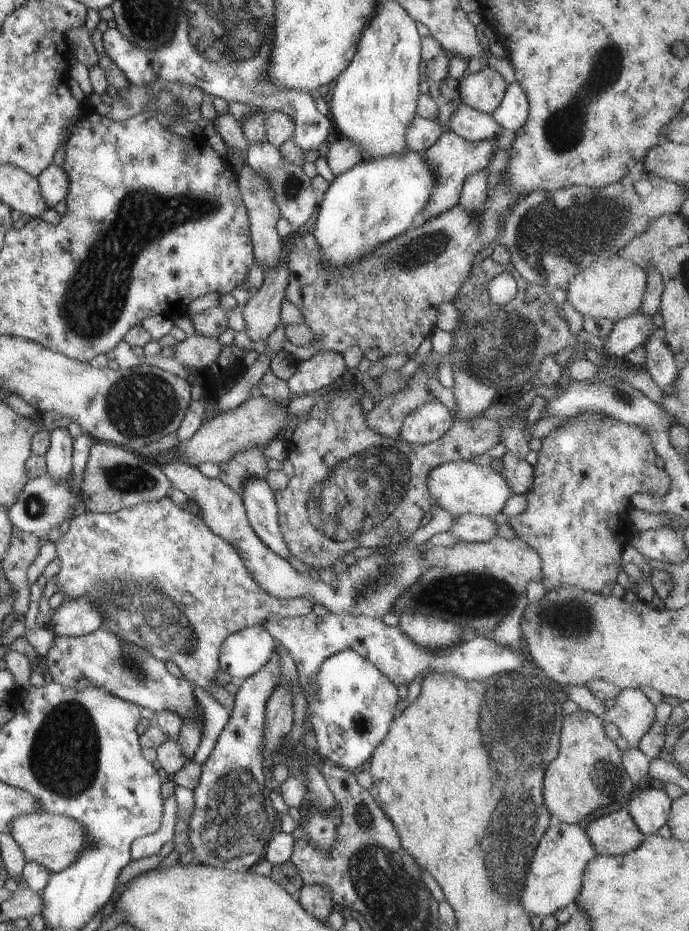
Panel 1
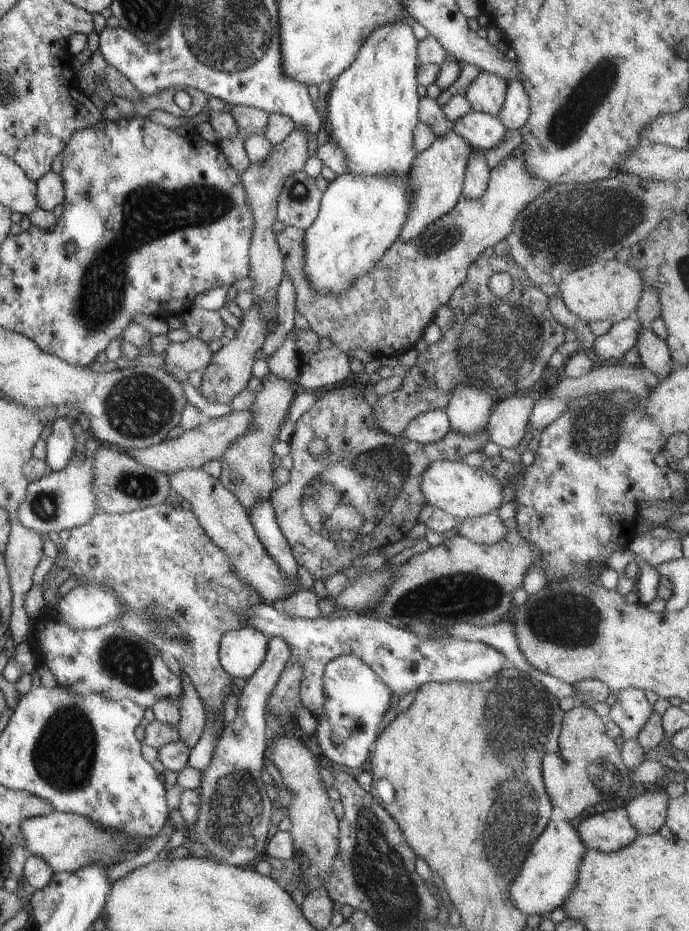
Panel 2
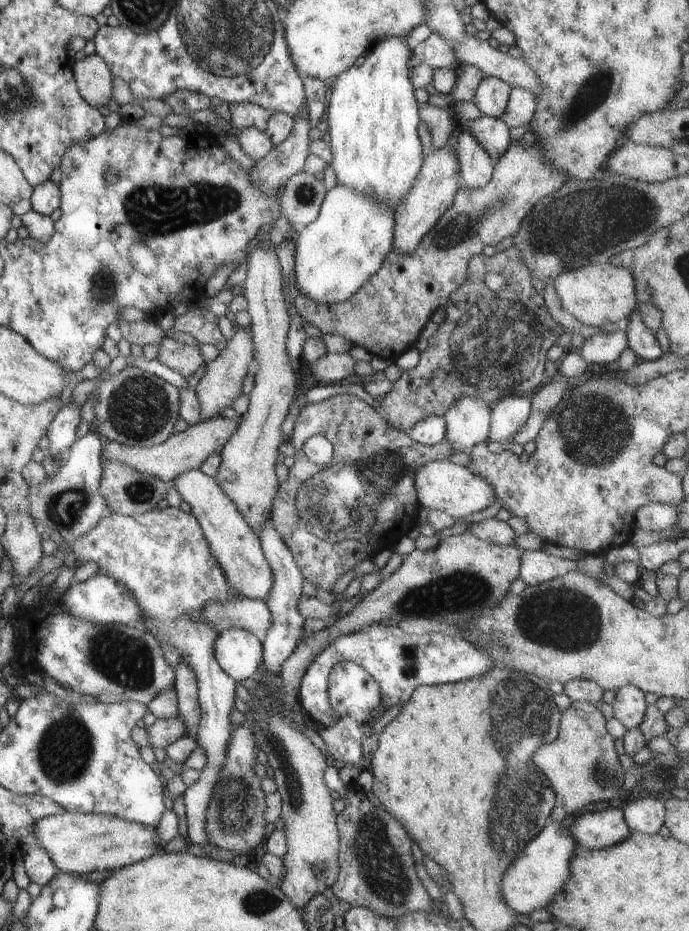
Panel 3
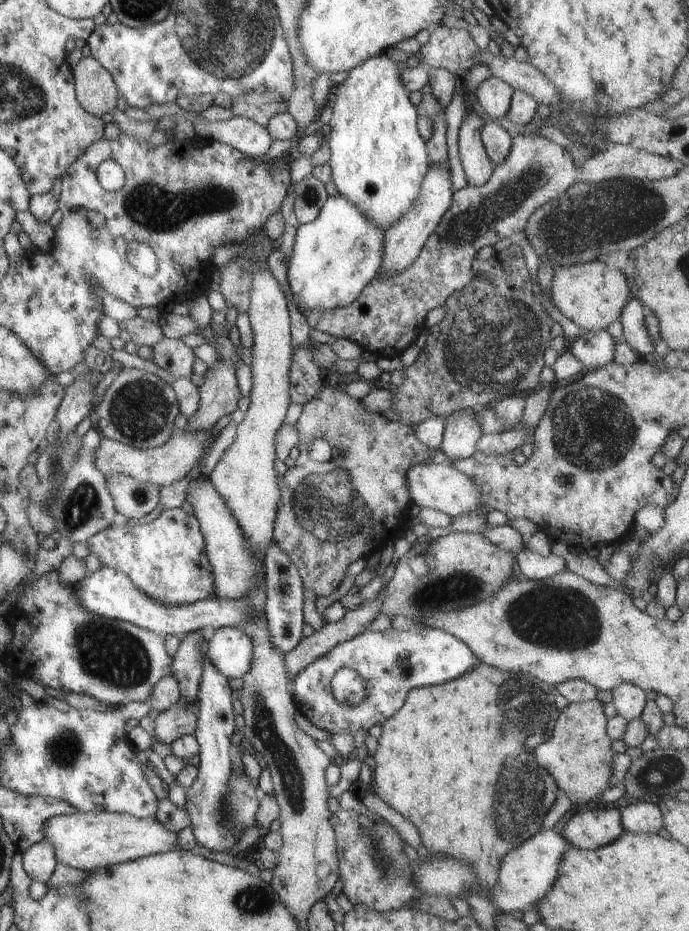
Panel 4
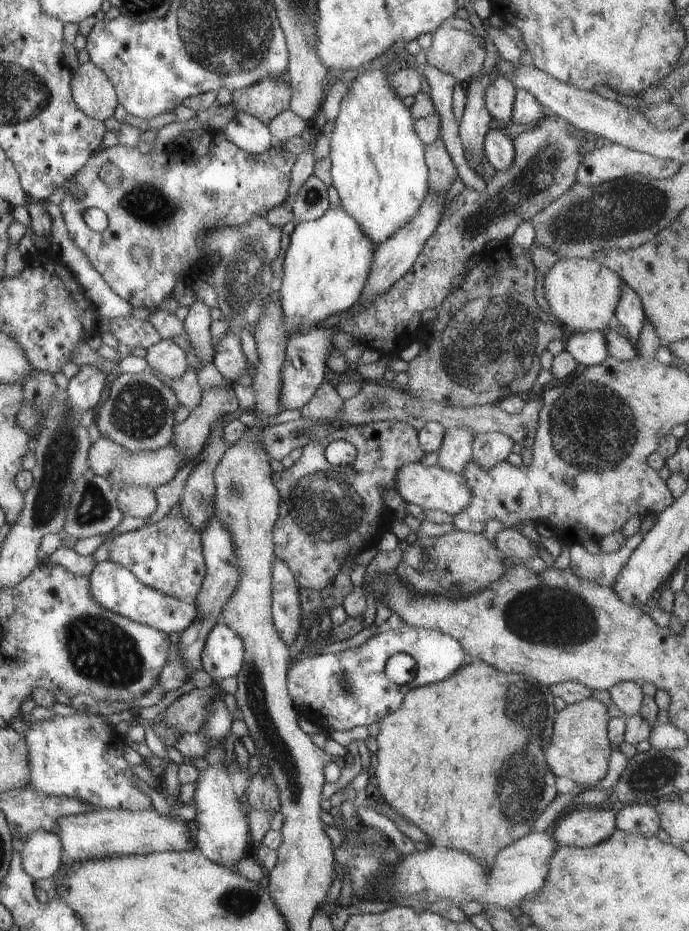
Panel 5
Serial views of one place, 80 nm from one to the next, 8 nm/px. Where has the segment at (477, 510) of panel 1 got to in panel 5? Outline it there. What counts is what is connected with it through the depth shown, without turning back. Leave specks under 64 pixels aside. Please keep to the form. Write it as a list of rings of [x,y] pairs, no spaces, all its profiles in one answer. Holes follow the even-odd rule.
[[[409,463],[401,466],[395,474],[395,489],[405,503],[419,506],[422,510],[437,509],[455,516],[471,502],[471,490],[462,475],[435,466]]]

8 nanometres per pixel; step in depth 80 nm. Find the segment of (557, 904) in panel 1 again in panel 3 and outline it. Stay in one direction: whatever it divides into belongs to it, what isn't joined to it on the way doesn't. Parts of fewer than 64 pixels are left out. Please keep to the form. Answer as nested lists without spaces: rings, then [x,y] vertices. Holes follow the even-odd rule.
[[[548,822],[544,828],[519,852],[515,862],[507,866],[501,878],[501,898],[516,914],[528,915],[534,910],[546,908],[559,888],[569,876],[571,854],[575,854],[577,842],[573,840],[569,828],[564,828],[560,822]]]

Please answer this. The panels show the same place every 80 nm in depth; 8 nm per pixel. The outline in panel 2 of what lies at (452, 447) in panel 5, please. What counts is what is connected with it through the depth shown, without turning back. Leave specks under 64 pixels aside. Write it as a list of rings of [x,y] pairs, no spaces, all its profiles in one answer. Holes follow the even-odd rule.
[[[457,384],[444,409],[449,420],[450,430],[461,432],[461,434],[473,434],[481,428],[486,428],[491,404],[493,404],[493,400],[487,392]]]

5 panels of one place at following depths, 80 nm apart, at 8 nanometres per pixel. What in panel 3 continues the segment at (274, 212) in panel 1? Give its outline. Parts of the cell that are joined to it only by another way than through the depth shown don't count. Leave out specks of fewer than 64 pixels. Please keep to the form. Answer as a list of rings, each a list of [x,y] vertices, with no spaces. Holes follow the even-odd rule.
[[[308,112],[292,118],[294,126],[283,142],[273,145],[270,152],[256,160],[247,178],[259,194],[279,194],[279,188],[293,176],[304,170],[308,158],[308,135],[310,125]],[[259,242],[249,250],[245,284],[242,296],[247,301],[246,312],[250,317],[253,338],[253,387],[248,391],[247,412],[241,415],[237,430],[225,442],[220,451],[220,464],[215,472],[217,486],[231,498],[239,514],[259,534],[261,524],[270,518],[271,502],[278,488],[275,475],[277,448],[282,442],[281,423],[288,413],[289,405],[295,399],[297,375],[291,372],[285,354],[285,334],[289,325],[286,303],[281,296],[282,273],[275,246],[262,246]]]

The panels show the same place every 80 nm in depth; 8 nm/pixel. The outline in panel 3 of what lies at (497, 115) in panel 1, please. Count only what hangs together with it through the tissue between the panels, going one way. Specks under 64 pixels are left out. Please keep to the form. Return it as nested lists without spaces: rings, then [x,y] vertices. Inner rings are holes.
[[[513,87],[500,120],[508,128],[517,128],[529,123],[533,117],[533,110],[535,110],[535,95],[529,90]]]

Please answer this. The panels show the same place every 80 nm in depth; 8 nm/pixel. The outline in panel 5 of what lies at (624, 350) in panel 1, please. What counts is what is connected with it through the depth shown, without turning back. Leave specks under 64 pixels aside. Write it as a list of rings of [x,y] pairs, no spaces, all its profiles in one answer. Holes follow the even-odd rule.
[[[603,331],[567,333],[563,344],[564,350],[571,354],[580,369],[599,364],[608,356],[606,334]]]

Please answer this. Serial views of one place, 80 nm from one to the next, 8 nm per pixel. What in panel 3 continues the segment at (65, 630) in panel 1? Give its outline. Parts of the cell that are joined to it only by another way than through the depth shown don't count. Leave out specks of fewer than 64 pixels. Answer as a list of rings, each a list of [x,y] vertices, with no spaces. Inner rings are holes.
[[[95,574],[85,582],[72,584],[61,596],[59,606],[65,614],[91,624],[120,623],[138,629],[141,616],[144,616],[139,606],[135,606],[135,600],[131,598],[131,594],[127,594],[127,590],[120,582],[115,582],[113,578],[107,578],[101,574]]]

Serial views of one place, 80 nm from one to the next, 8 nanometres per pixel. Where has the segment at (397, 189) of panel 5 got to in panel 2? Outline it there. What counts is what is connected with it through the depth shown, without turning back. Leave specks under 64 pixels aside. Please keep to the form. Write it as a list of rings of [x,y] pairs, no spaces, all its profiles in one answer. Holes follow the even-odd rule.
[[[397,20],[395,24],[385,24],[363,40],[359,52],[350,66],[332,81],[326,97],[324,121],[331,126],[332,140],[345,154],[345,170],[349,174],[397,174],[403,176],[412,168],[413,158],[418,154],[413,150],[411,136],[418,122],[417,44],[411,30],[411,21]]]

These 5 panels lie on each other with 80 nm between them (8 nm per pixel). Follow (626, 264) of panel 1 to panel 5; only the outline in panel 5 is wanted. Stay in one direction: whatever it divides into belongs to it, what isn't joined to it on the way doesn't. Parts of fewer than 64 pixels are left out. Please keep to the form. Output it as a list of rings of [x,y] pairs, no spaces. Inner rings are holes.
[[[558,258],[545,274],[543,294],[550,314],[561,322],[567,333],[605,331],[621,298],[621,286],[622,279],[615,272],[591,258]]]

